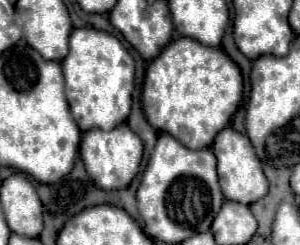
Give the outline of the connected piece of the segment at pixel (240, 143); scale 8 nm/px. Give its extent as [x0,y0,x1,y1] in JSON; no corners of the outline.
[211,128,267,204]

